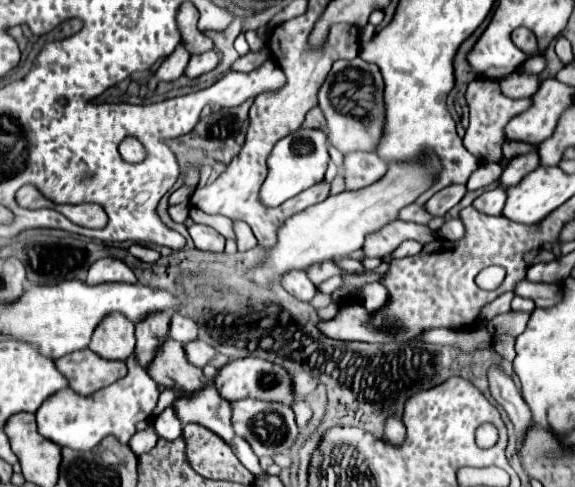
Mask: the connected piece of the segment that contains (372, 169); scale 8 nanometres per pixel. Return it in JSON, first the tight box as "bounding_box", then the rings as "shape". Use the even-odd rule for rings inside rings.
{"bounding_box":[344,152,388,190],"shape":[[[374,152],[346,154],[344,166],[346,166],[346,190],[370,186],[372,182],[378,182],[388,170],[388,164],[380,160]]]}

